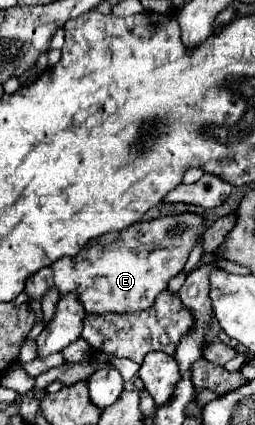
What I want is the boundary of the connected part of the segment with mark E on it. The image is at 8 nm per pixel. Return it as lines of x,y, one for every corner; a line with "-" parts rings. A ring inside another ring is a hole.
182,212
138,222
114,234
102,234
100,238
90,240
76,256
64,256
52,266
32,274
24,288
28,304
42,302
44,294
50,288
56,288
60,296
76,294
88,316
148,310
156,296
168,288
170,278
180,274
186,258
204,232
206,218
202,214

